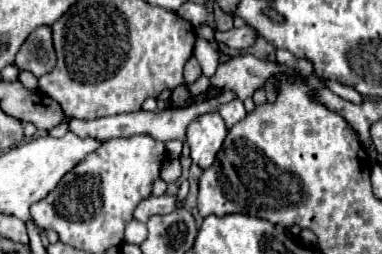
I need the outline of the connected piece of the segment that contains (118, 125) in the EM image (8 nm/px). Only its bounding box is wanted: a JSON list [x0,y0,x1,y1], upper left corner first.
[68,92,236,140]

